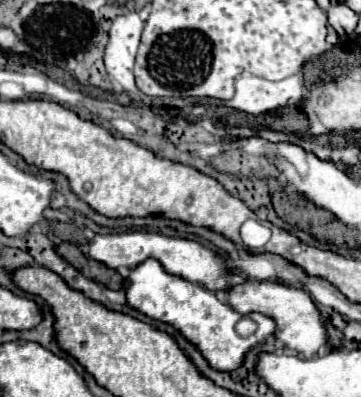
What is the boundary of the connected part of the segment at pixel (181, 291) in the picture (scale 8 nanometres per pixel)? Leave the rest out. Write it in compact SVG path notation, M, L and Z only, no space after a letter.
M149 258L141 266L131 270L131 274L127 276L125 294L127 294L129 306L147 314L153 320L161 320L161 322L175 326L191 344L195 344L203 352L203 356L207 358L207 362L213 368L223 370L223 372L237 370L243 364L245 354L249 354L249 350L253 346L265 342L277 330L277 324L273 318L269 318L265 314L253 314L251 318L253 318L253 322L257 322L257 332L247 338L239 336L235 332L235 324L243 316L237 310L233 310L231 306L217 300L217 296L213 292L205 290L203 286L167 272L163 268L163 264L155 258Z

